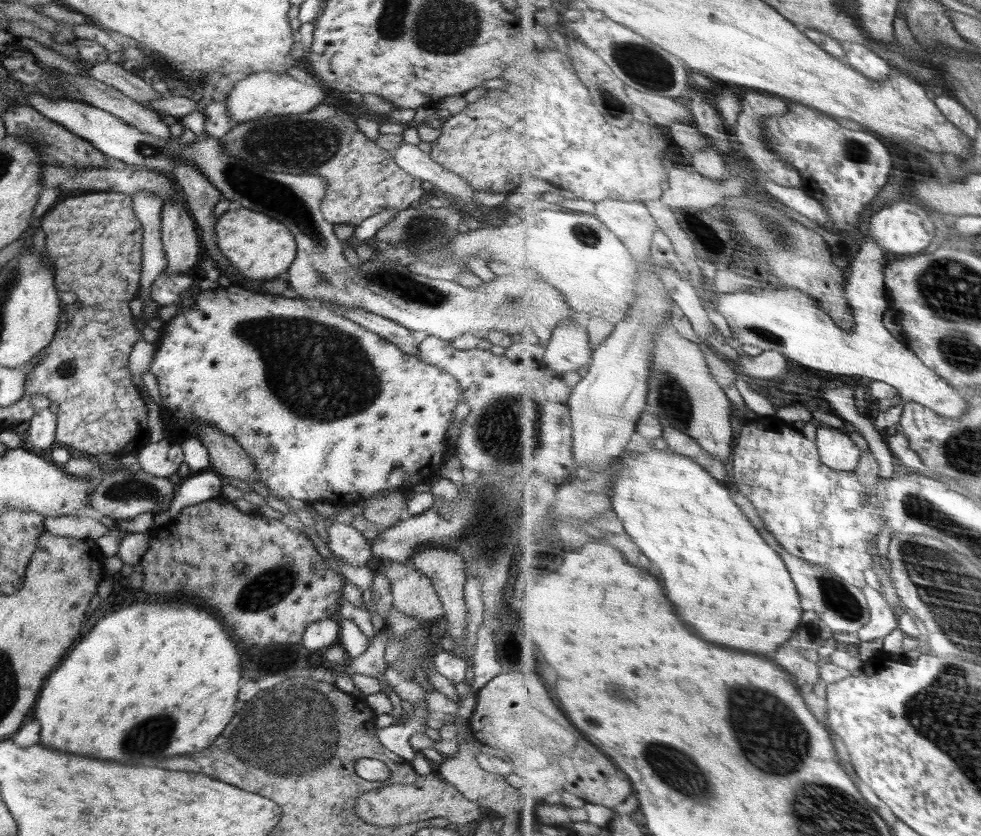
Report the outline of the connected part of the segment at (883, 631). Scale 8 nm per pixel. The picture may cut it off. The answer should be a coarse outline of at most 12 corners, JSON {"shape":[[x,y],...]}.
{"shape":[[870,585],[862,589],[872,606],[872,622],[855,636],[864,642],[886,638],[899,628],[899,616]]}

